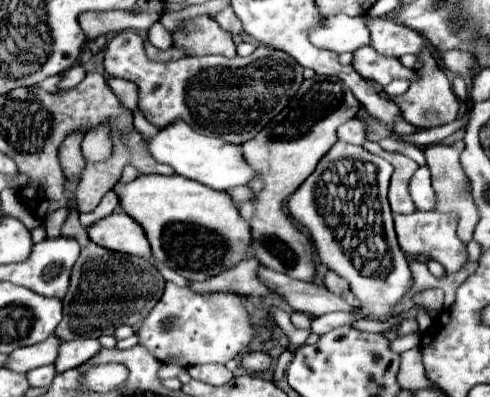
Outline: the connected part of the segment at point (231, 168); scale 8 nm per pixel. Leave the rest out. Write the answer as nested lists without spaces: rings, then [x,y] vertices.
[[[182,121],[164,127],[162,131],[158,131],[156,137],[148,139],[148,151],[158,163],[170,165],[178,175],[220,191],[248,185],[256,177],[256,171],[246,163],[238,145],[226,143],[222,137],[216,135],[202,135]]]

